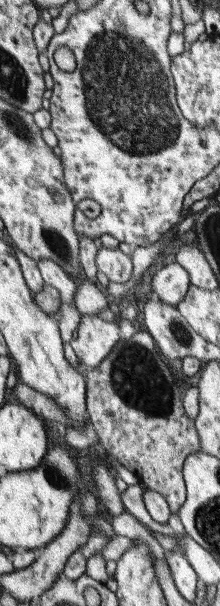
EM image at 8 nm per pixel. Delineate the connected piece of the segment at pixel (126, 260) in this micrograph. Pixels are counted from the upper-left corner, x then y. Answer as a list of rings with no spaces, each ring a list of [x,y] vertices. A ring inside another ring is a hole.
[[[99,248],[95,264],[109,281],[117,283],[129,283],[134,269],[131,256],[124,254],[119,248]]]

